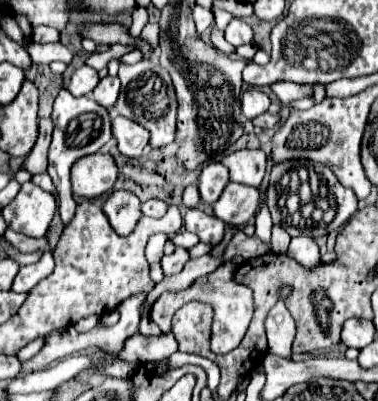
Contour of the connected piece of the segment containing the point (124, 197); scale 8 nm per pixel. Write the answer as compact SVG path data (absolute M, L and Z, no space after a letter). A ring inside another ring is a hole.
M115 190L103 204L103 212L117 234L129 236L141 218L141 202L133 192Z

